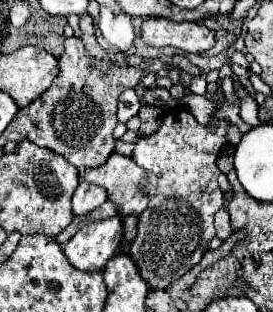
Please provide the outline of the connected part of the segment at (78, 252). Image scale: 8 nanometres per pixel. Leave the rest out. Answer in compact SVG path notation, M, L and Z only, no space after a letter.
M119 215L111 219L93 221L81 227L65 245L65 255L71 265L81 271L103 269L115 255L123 239L123 219Z

